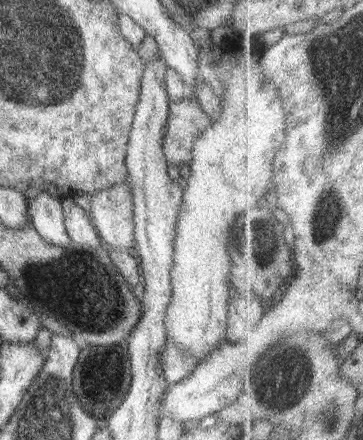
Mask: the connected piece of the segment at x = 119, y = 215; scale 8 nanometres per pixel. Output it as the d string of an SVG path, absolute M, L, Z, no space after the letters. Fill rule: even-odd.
M124 182L94 196L87 215L106 247L135 253L135 226L131 188Z

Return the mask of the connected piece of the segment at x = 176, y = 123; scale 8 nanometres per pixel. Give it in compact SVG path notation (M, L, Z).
M187 96L182 101L171 101L164 135L164 154L168 164L188 163L192 158L195 141L213 122L195 98Z

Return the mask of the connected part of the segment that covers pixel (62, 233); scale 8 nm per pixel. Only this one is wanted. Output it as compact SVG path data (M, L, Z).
M42 191L28 198L27 202L32 226L46 242L59 247L67 247L72 243L65 228L64 212L58 197Z

